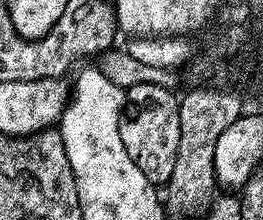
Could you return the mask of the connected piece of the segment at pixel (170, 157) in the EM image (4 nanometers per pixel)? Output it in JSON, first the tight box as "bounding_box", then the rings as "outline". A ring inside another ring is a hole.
{"bounding_box":[119,85,179,185],"outline":[[[135,85],[125,91],[125,107],[121,110],[119,137],[123,137],[123,145],[127,153],[131,153],[131,161],[139,165],[143,177],[154,185],[168,184],[171,169],[175,169],[175,153],[179,149],[179,99],[172,90],[160,88],[159,85]]]}

